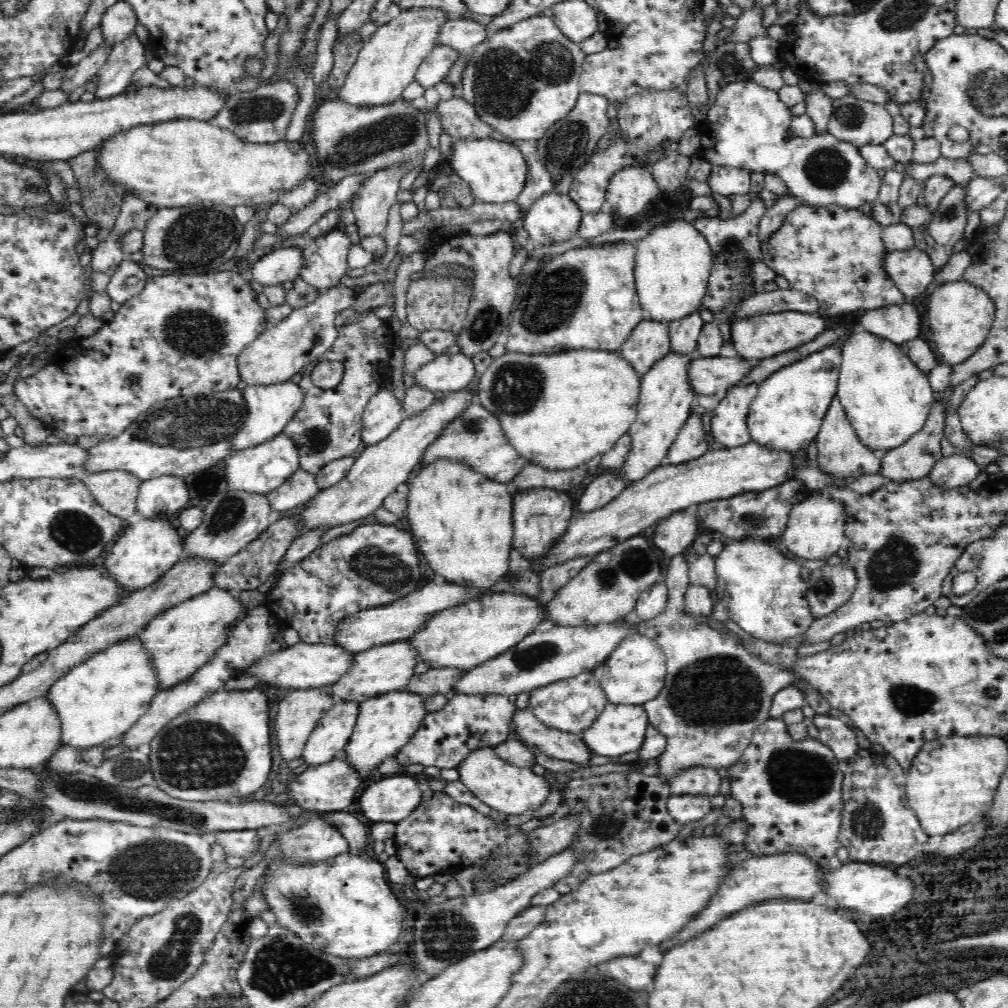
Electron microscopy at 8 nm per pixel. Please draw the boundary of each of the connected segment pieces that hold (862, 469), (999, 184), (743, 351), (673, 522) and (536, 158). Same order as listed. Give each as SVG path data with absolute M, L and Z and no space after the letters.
M838 396L831 403L830 409L824 417L822 426L815 438L817 446L818 461L817 465L822 473L834 478L857 478L871 474L879 474L882 470L881 454L864 446L855 430L852 428L847 414L844 411L844 405L840 403Z
M1005 177L1001 179L1001 181L996 181L993 178L974 178L972 179L966 186L966 194L965 194L965 205L967 206L967 211L970 213L980 212L983 208L990 206L996 198L1002 194L1004 191L1003 182Z
M784 311L770 314L758 314L748 318L738 318L730 323L732 345L740 357L748 362L760 362L782 352L795 350L808 342L814 341L818 334L826 330L826 320L814 314L796 311Z
M696 506L676 511L657 523L653 544L668 556L686 554L696 538L697 528L700 525Z
M508 141L518 146L518 149L522 151L526 162L528 162L528 176L526 176L526 184L520 196L516 198L515 202L519 204L521 208L521 218L523 219L528 212L528 208L544 194L552 191L555 182L553 181L552 175L548 172L545 167L543 159L539 156L537 152L537 142L527 142L527 141Z

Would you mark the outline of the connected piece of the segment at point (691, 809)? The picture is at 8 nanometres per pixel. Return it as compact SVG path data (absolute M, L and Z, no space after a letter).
M671 794L667 800L667 810L677 824L686 826L701 820L713 810L710 799L703 794Z

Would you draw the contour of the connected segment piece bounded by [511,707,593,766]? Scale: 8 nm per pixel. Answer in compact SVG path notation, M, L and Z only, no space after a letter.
M528 707L516 710L511 724L516 738L534 745L548 756L569 760L579 766L590 765L593 752L584 743L581 733L572 734L547 727Z

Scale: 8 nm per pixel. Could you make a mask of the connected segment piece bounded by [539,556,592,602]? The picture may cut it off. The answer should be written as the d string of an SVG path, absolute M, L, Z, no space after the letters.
M581 556L547 569L542 569L539 572L540 588L542 588L542 592L552 592L552 594L546 596L546 602L552 600L555 592L560 590L565 584L568 584L570 579L576 576L590 560L592 560L592 557Z

